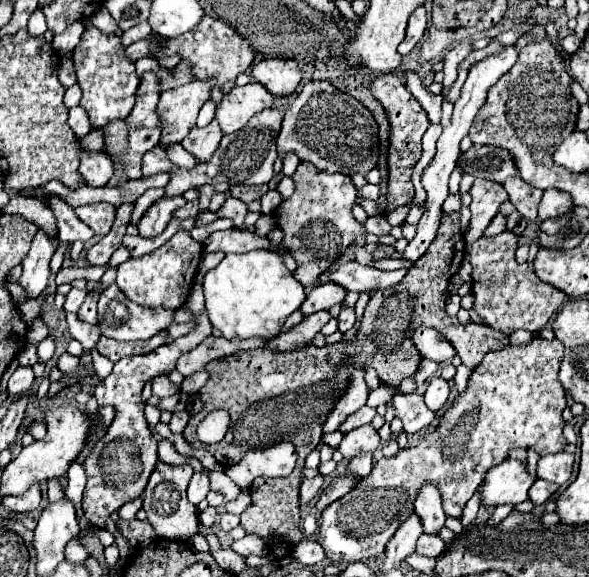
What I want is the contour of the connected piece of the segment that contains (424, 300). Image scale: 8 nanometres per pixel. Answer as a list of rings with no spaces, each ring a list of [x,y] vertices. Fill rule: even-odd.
[[[443,213],[439,235],[433,241],[431,249],[407,271],[401,283],[379,289],[371,295],[361,329],[353,341],[341,341],[335,345],[315,347],[305,345],[297,351],[269,351],[269,349],[253,349],[253,351],[237,351],[229,357],[221,357],[211,361],[205,369],[211,373],[205,387],[201,387],[201,399],[205,401],[205,409],[197,415],[191,415],[183,437],[191,447],[205,447],[215,455],[215,459],[225,467],[233,465],[243,457],[249,449],[271,447],[279,441],[291,441],[297,447],[297,465],[291,475],[279,479],[255,479],[251,485],[251,495],[271,495],[271,513],[241,513],[241,527],[247,533],[261,535],[261,539],[269,545],[273,543],[273,535],[281,535],[281,539],[289,539],[289,543],[297,545],[305,539],[301,531],[299,517],[299,485],[305,457],[319,445],[323,423],[329,411],[335,405],[335,399],[345,389],[345,371],[347,361],[355,367],[373,367],[377,369],[380,380],[385,385],[399,387],[403,379],[411,377],[419,367],[419,351],[413,347],[409,335],[417,329],[417,325],[433,325],[453,345],[461,358],[461,363],[469,369],[475,369],[481,359],[489,351],[499,351],[509,345],[509,337],[501,335],[501,331],[493,331],[487,325],[459,323],[457,317],[449,317],[445,311],[449,297],[449,279],[459,271],[463,261],[463,233],[461,233],[461,213]],[[223,409],[231,415],[229,433],[221,443],[203,445],[195,437],[197,425],[209,411]]]

